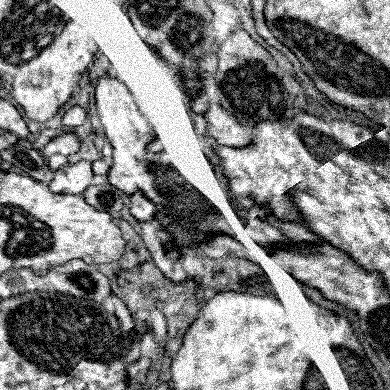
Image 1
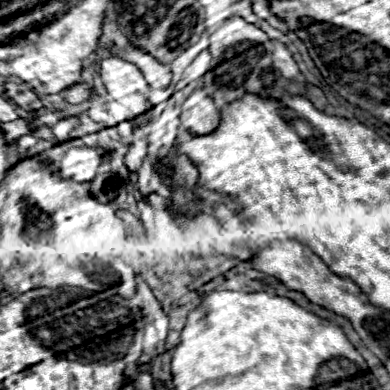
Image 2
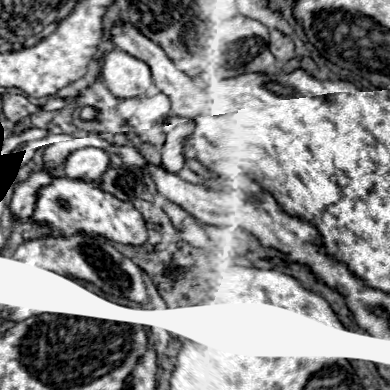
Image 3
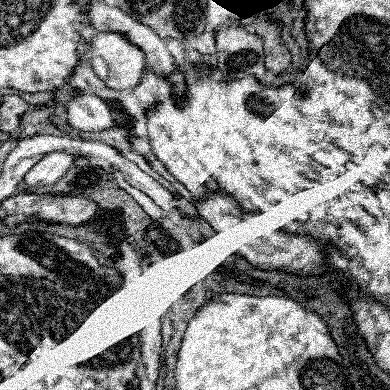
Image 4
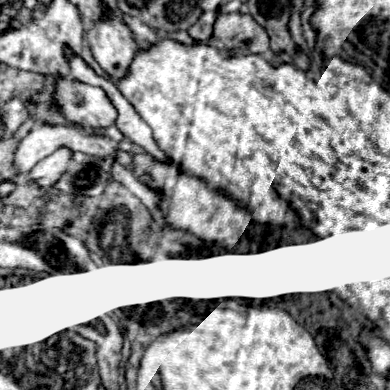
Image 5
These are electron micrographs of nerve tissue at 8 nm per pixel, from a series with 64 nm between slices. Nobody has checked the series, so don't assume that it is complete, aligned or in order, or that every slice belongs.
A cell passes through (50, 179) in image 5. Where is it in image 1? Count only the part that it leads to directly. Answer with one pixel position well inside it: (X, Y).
(72, 179)

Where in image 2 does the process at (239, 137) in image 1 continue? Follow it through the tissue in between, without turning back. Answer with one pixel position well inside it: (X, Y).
(197, 112)

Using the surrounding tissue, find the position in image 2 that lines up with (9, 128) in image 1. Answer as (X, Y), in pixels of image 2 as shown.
(20, 98)

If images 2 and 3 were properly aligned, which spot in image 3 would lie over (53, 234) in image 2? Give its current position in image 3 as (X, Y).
(79, 213)

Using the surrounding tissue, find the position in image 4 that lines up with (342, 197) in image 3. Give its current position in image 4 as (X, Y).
(351, 206)

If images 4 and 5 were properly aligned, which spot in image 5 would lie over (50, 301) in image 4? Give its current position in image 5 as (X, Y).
(58, 340)

